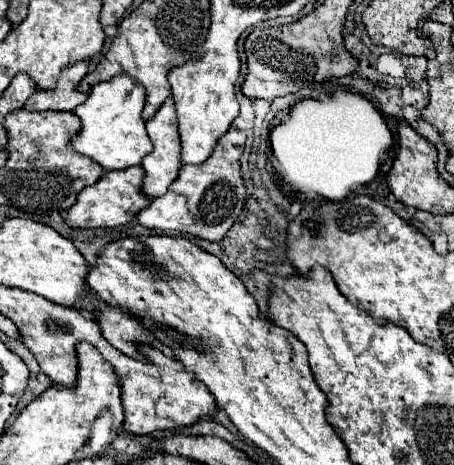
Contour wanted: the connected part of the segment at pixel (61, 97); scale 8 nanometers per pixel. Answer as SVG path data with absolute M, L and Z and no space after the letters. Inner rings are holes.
M75 61L73 65L67 65L61 71L57 87L47 91L35 91L25 103L25 111L73 111L89 97L89 91L81 93L77 89L87 69L89 61Z

